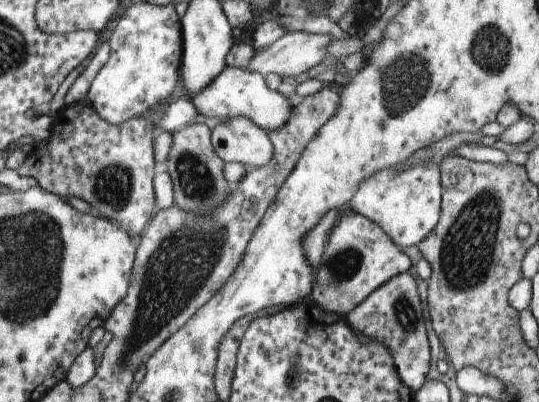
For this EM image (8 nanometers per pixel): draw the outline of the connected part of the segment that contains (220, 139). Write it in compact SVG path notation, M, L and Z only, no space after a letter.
M245 116L221 120L210 131L210 142L221 161L239 162L245 168L263 166L273 154L268 134Z

